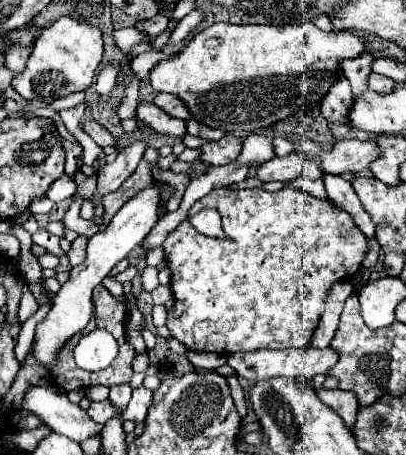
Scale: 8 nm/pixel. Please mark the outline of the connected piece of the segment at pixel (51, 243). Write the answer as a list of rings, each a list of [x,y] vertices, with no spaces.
[[[40,228],[36,234],[32,234],[32,240],[34,240],[34,244],[44,247],[59,258],[65,255],[59,245],[60,238],[50,234],[46,228]]]

